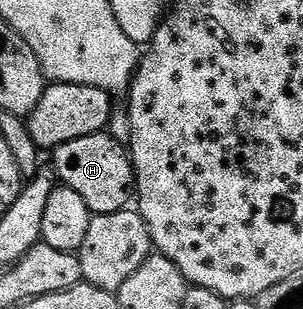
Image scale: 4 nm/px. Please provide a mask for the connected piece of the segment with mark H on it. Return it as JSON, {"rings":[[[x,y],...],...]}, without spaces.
{"rings":[[[100,133],[89,137],[77,137],[77,141],[65,141],[65,145],[54,148],[55,164],[53,170],[58,182],[62,186],[73,189],[89,205],[92,215],[104,215],[105,213],[117,213],[132,202],[133,188],[135,185],[135,168],[131,166],[131,157],[128,148],[118,139],[112,139],[110,134]]]}

